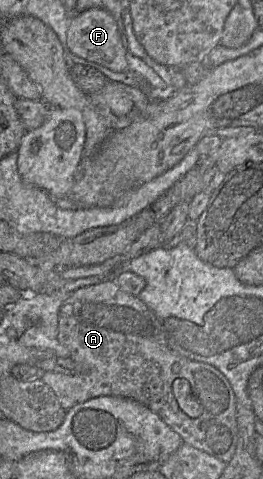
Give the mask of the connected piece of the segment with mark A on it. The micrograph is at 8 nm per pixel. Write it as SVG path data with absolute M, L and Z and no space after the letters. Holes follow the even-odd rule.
M106 281L77 289L66 298L60 307L57 339L69 350L69 357L77 364L77 374L67 375L46 371L41 374L40 379L53 390L65 410L99 396L133 399L158 414L170 428L181 436L184 443L225 463L231 461L238 443L238 426L237 400L230 382L214 366L190 360L170 349L161 321L137 296L122 291L115 281ZM177 378L189 381L193 394L202 406L202 414L199 417L191 418L179 407L172 390L172 384Z

